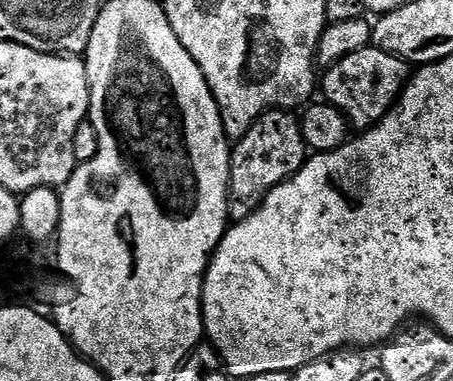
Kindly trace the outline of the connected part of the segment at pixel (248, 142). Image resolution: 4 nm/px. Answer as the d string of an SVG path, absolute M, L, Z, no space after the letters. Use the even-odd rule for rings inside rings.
M289 109L268 110L254 121L244 137L233 143L230 151L230 216L243 222L268 192L297 172L305 164L308 151L302 135L302 123Z

